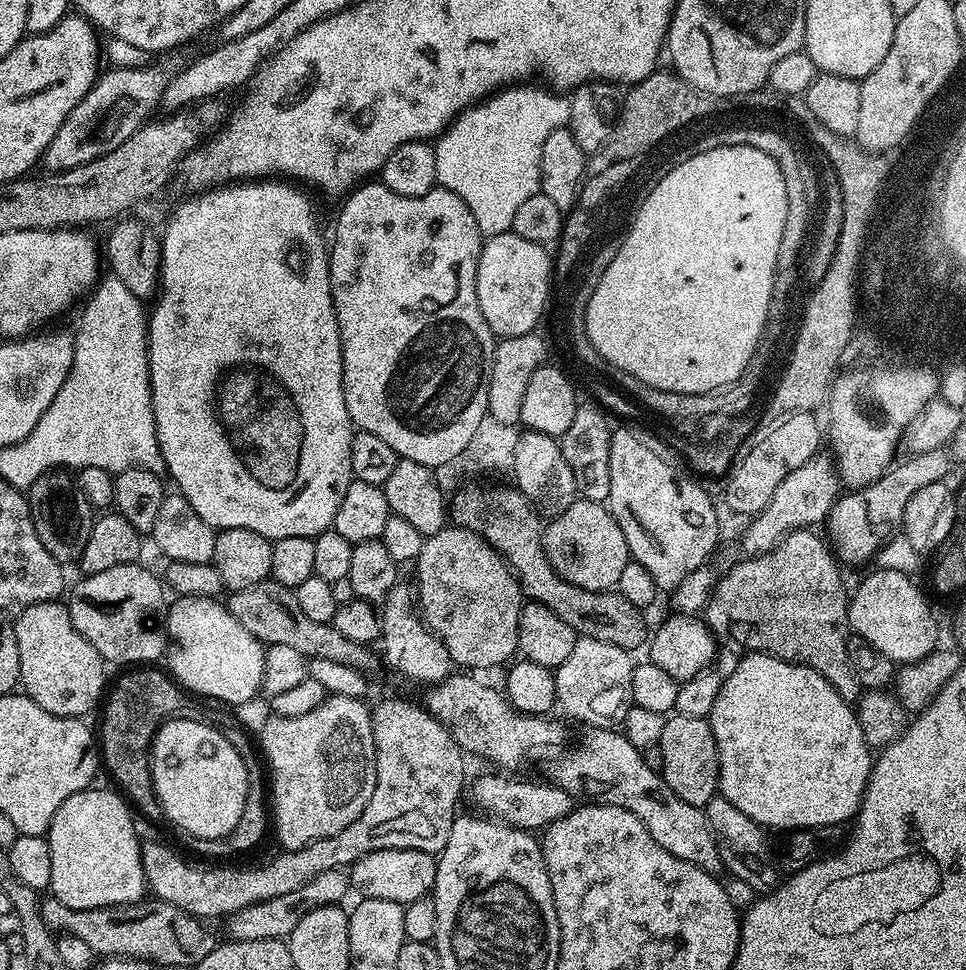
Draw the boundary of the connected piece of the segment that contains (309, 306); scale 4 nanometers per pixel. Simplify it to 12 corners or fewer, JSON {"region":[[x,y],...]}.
{"region":[[316,208],[172,212],[154,426],[198,518],[332,528],[354,479]]}

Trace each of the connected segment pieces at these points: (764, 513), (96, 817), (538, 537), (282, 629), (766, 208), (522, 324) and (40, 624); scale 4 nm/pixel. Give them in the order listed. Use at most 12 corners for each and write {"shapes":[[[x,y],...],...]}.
{"shapes":[[[818,454],[778,484],[738,539],[768,552],[827,519],[840,484]],[[119,791],[70,794],[46,833],[51,895],[133,904],[146,881]],[[468,484],[450,516],[503,556],[520,591],[577,637],[649,643],[618,590],[566,583],[519,488]],[[269,578],[229,591],[230,614],[265,646],[368,670],[371,651],[314,622]],[[745,144],[670,170],[585,308],[597,354],[700,392],[759,344],[786,226]],[[514,231],[489,236],[476,293],[493,336],[537,331],[554,264]],[[63,603],[14,620],[19,687],[55,716],[87,717],[106,661]]]}

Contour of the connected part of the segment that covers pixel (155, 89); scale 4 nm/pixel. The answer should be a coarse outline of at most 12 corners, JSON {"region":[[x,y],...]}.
{"region":[[112,68],[44,151],[49,173],[118,150],[149,123],[170,72]]}

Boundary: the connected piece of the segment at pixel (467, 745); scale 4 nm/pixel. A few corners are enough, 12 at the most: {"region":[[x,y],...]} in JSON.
{"region":[[453,674],[422,700],[465,753],[500,770],[565,751],[553,718]]}

